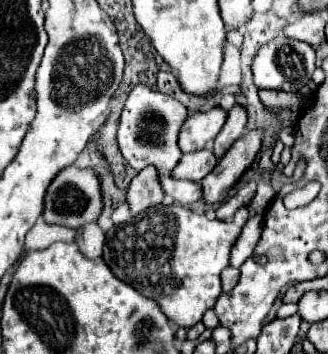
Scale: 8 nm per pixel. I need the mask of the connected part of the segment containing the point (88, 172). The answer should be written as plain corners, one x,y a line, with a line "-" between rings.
65,168
59,172
59,176
51,182
47,188
45,196
45,220
49,224
59,224
67,228
81,228
87,222
95,222
101,214
103,202
101,202
101,192
99,192
99,180
91,168

